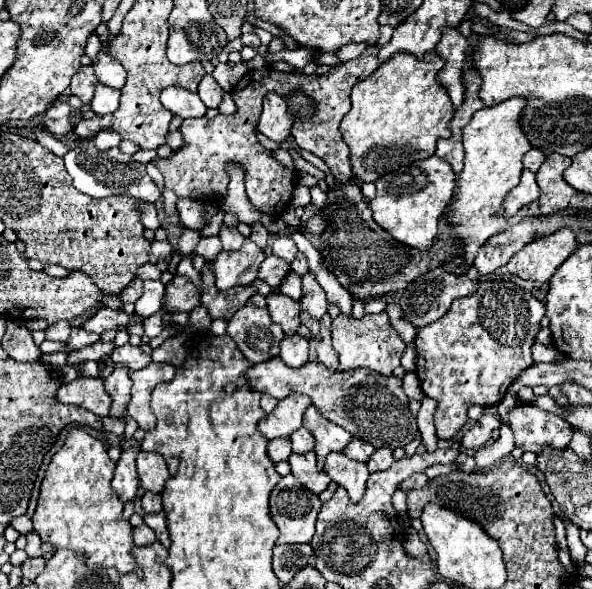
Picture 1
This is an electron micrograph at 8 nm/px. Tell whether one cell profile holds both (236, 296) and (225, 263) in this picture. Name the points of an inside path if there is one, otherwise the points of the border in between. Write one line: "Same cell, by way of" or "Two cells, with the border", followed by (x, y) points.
Two cells, with the border (211, 262), (211, 268), (215, 275), (215, 284), (218, 289), (226, 291), (226, 289), (230, 289), (230, 287), (248, 286), (252, 284)

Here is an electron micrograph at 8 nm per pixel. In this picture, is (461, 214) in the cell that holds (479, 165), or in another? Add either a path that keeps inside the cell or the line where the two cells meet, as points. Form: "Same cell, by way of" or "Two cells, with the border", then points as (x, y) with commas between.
Same cell, by way of (470, 190)

